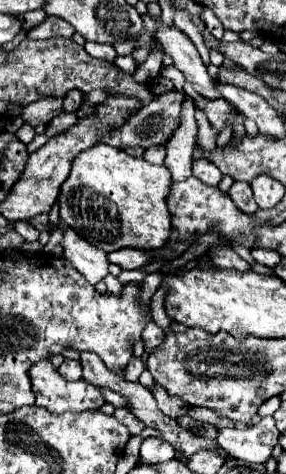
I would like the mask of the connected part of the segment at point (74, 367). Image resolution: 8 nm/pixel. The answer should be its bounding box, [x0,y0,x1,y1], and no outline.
[58,359,82,381]

